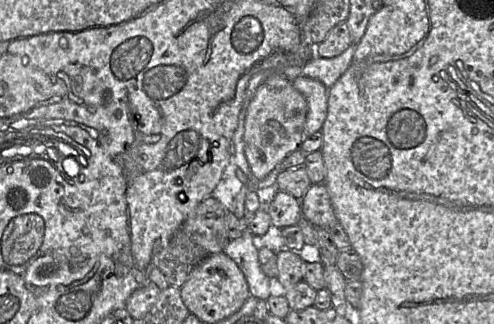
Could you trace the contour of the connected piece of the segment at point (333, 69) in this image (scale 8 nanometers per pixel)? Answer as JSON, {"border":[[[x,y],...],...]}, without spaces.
{"border":[[[352,43],[346,51],[334,58],[311,58],[304,65],[298,66],[301,68],[301,74],[293,78],[285,74],[280,77],[291,81],[298,77],[308,77],[322,82],[329,89],[348,69],[355,54],[355,46]]]}

